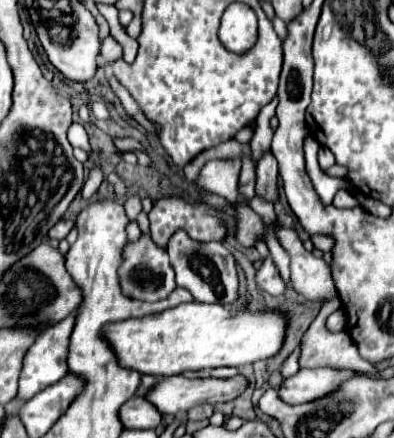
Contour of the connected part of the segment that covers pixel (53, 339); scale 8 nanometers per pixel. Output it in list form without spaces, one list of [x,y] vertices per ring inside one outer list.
[[[75,312],[69,314],[67,320],[61,320],[59,324],[47,328],[43,334],[37,336],[37,340],[33,342],[33,346],[27,350],[27,354],[23,358],[17,398],[31,400],[35,394],[43,392],[51,384],[57,384],[67,374],[67,362],[65,360],[67,360],[67,348],[69,348],[69,336],[73,330],[73,322],[75,322]]]

